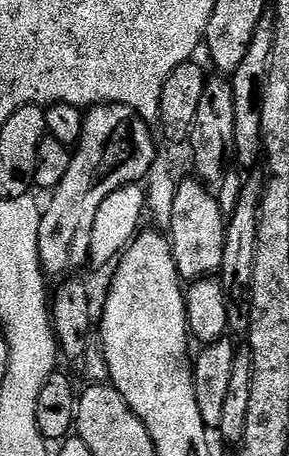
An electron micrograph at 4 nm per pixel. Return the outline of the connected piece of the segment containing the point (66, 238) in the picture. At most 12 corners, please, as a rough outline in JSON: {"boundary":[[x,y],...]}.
{"boundary":[[124,105],[86,110],[65,179],[43,209],[51,279],[91,255],[97,211],[157,160]]}

